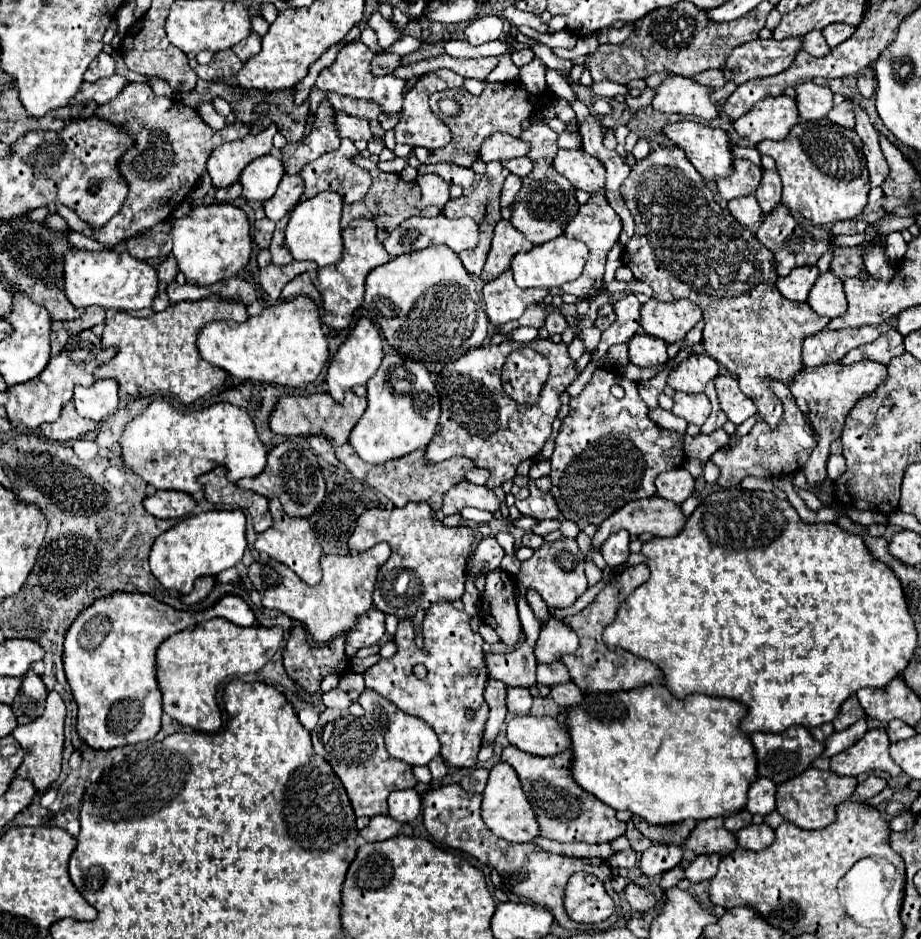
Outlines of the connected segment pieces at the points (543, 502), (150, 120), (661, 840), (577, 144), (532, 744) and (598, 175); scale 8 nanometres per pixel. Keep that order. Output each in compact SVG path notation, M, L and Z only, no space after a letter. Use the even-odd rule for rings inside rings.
M535 484L529 486L529 498L517 500L515 506L521 514L533 516L533 518L559 518L559 508L549 492L541 492L535 488Z
M129 82L123 92L111 102L97 106L95 114L99 118L115 122L117 126L127 130L129 136L135 140L135 144L119 162L119 170L129 184L129 196L123 208L99 230L83 224L77 214L71 214L71 210L67 210L67 206L57 206L57 212L69 224L69 230L81 232L111 248L121 240L141 234L157 222L167 220L175 206L179 206L187 198L197 180L207 172L205 164L209 154L217 146L231 140L239 140L251 130L251 126L239 120L225 126L223 130L213 130L191 106L183 104L177 98L155 96L147 84L139 82Z
M633 816L633 824L637 826L637 830L647 836L651 842L655 844L677 844L683 846L687 836L691 834L691 830L695 828L695 820L687 820L687 822L679 822L675 826L651 826L649 822L643 822L639 816Z
M565 131L558 135L557 144L563 149L578 149L582 147L582 138L580 133Z
M515 716L507 724L507 738L513 746L535 756L555 756L571 750L567 728L549 716Z
M559 150L553 168L563 174L575 188L595 194L605 186L605 166L585 150Z

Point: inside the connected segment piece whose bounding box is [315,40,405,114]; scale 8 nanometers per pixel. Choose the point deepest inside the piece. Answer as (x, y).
(350, 74)

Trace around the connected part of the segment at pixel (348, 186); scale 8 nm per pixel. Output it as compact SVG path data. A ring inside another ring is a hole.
M341 140L341 146L339 146L337 152L333 150L331 154L323 154L323 156L317 158L315 162L303 166L301 176L303 176L303 180L305 180L305 192L303 192L301 200L311 198L311 196L317 196L317 194L323 192L323 190L335 190L335 192L341 194L341 198L343 198L345 202L359 202L359 200L367 194L367 190L369 190L369 186L371 186L371 176L369 176L365 170L361 170L359 166L355 166L355 164L351 162L351 158L355 158L357 154L359 154L359 150L355 148L353 142Z

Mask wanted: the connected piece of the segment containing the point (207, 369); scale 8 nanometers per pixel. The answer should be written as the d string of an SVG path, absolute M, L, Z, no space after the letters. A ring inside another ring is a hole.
M211 294L203 300L197 300L197 302L179 302L179 304L171 304L167 306L163 312L157 312L157 314L151 314L147 318L133 318L125 312L111 312L105 320L105 330L101 334L101 342L103 348L115 347L117 348L117 354L113 360L101 364L97 370L95 370L95 378L113 378L119 382L119 388L127 394L153 394L153 392L173 392L181 398L181 402L184 404L191 404L205 396L207 392L211 392L213 388L221 386L223 380L225 380L225 370L221 368L215 368L211 366L209 362L205 362L201 358L201 354L197 352L197 346L195 346L195 340L197 340L197 332L203 324L207 322L215 322L215 320L235 320L235 322L243 322L247 320L249 314L247 314L247 308L243 302L239 300L223 300L219 298L217 294Z

